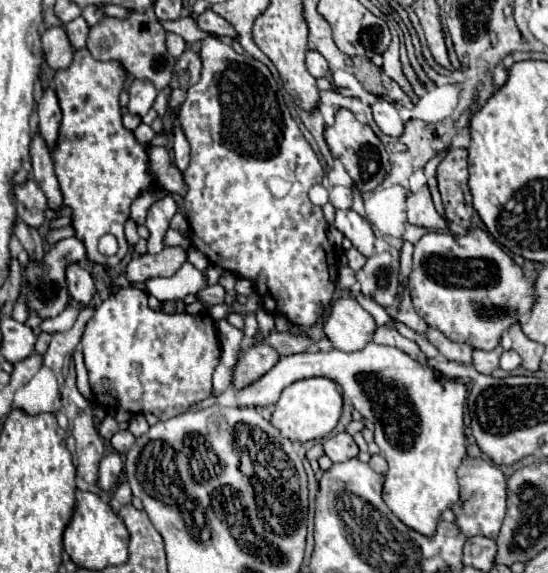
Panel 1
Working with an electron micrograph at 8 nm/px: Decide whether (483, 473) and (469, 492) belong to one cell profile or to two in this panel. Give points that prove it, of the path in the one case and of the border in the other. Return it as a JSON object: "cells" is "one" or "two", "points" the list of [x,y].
{"cells":"one","points":[[475,483]]}

